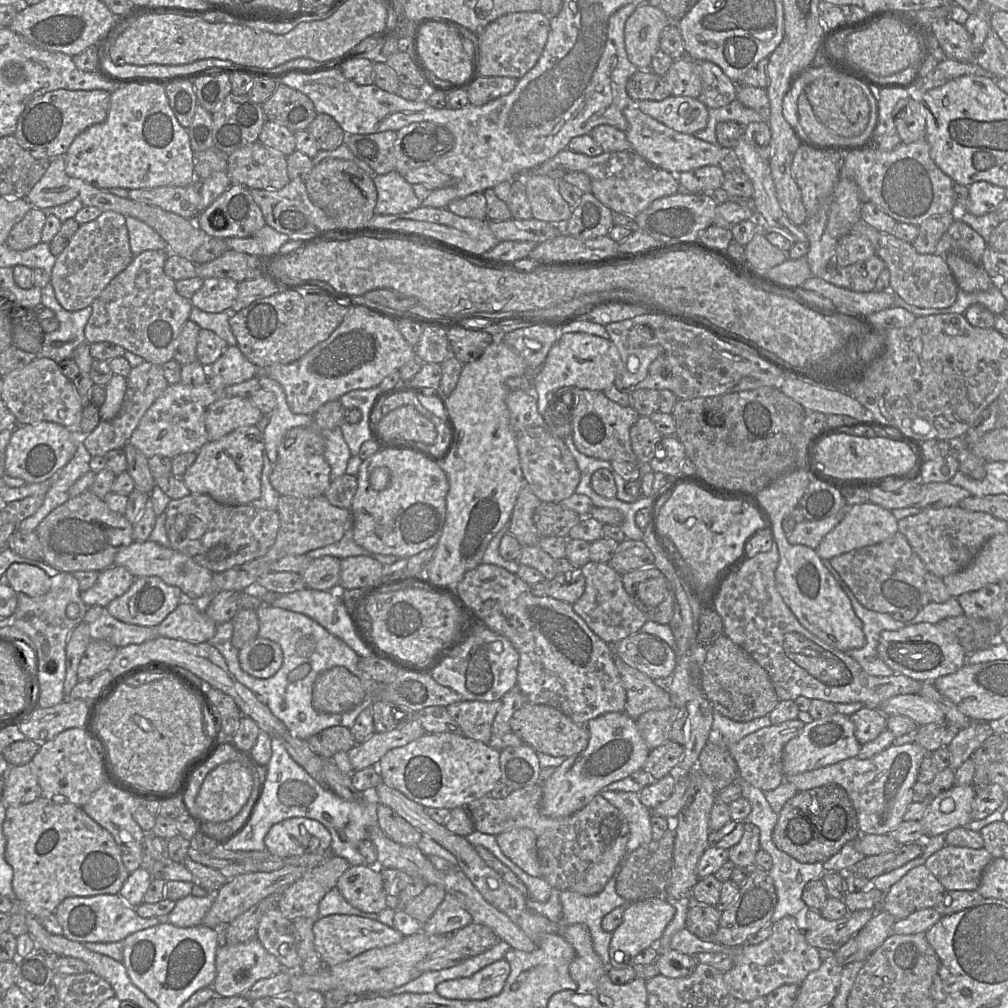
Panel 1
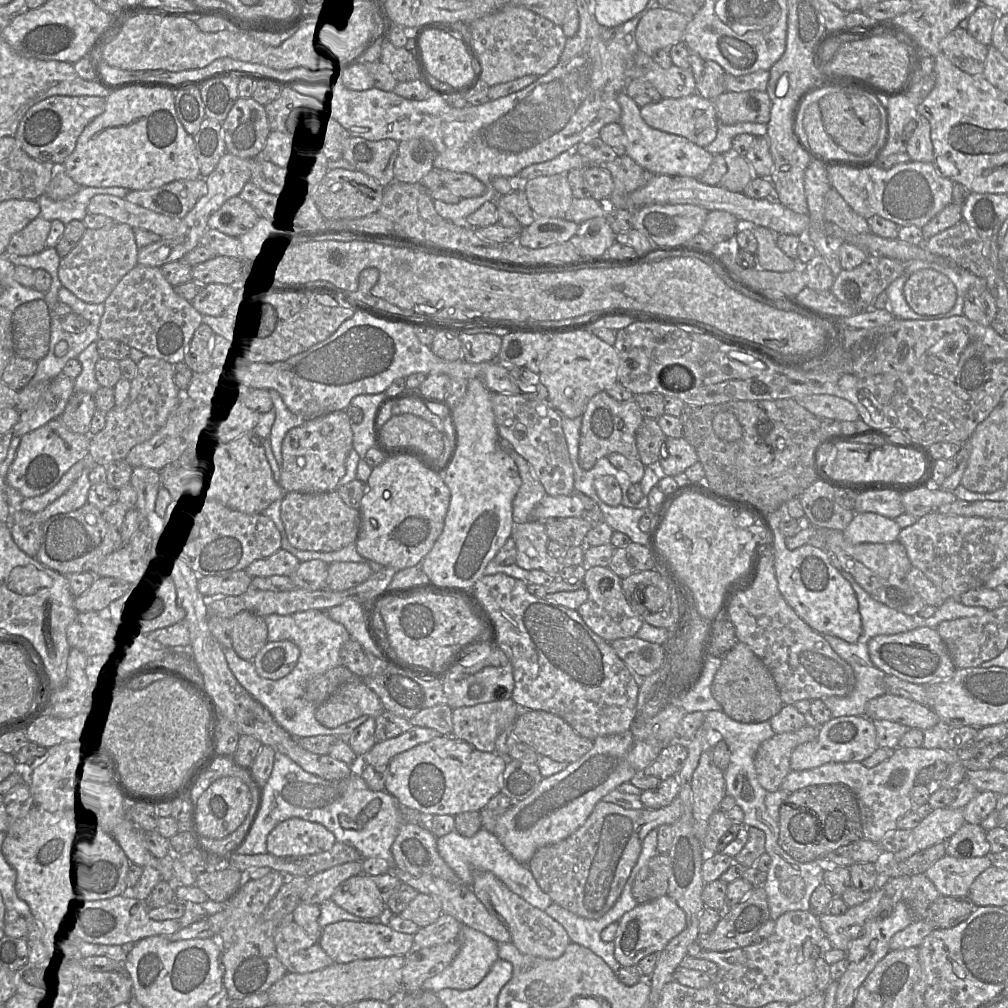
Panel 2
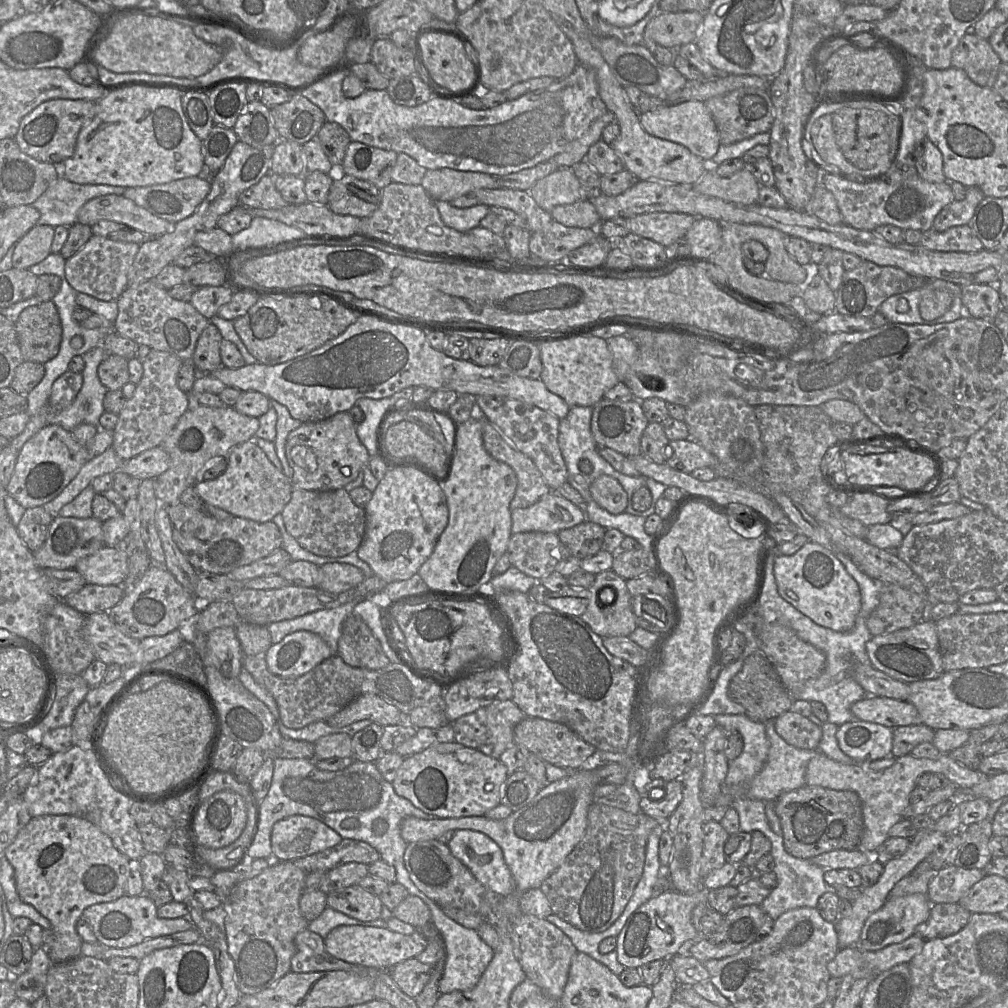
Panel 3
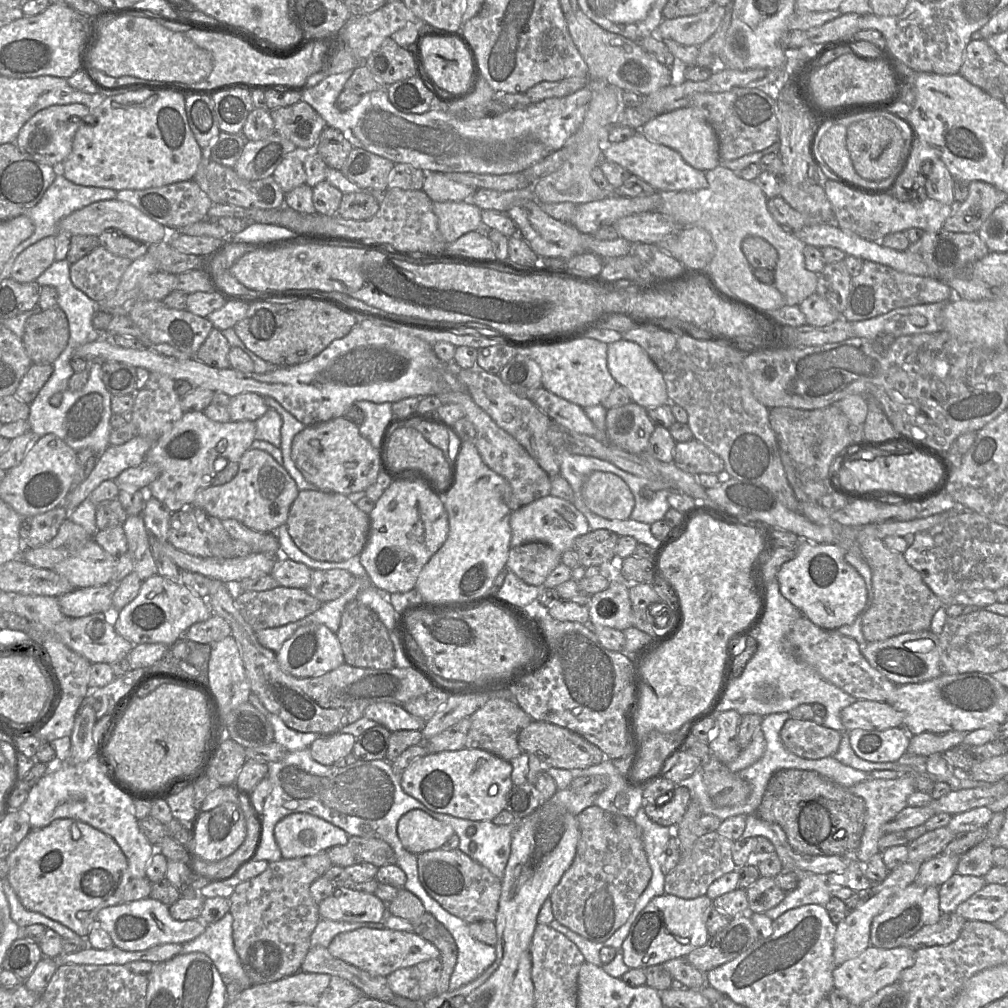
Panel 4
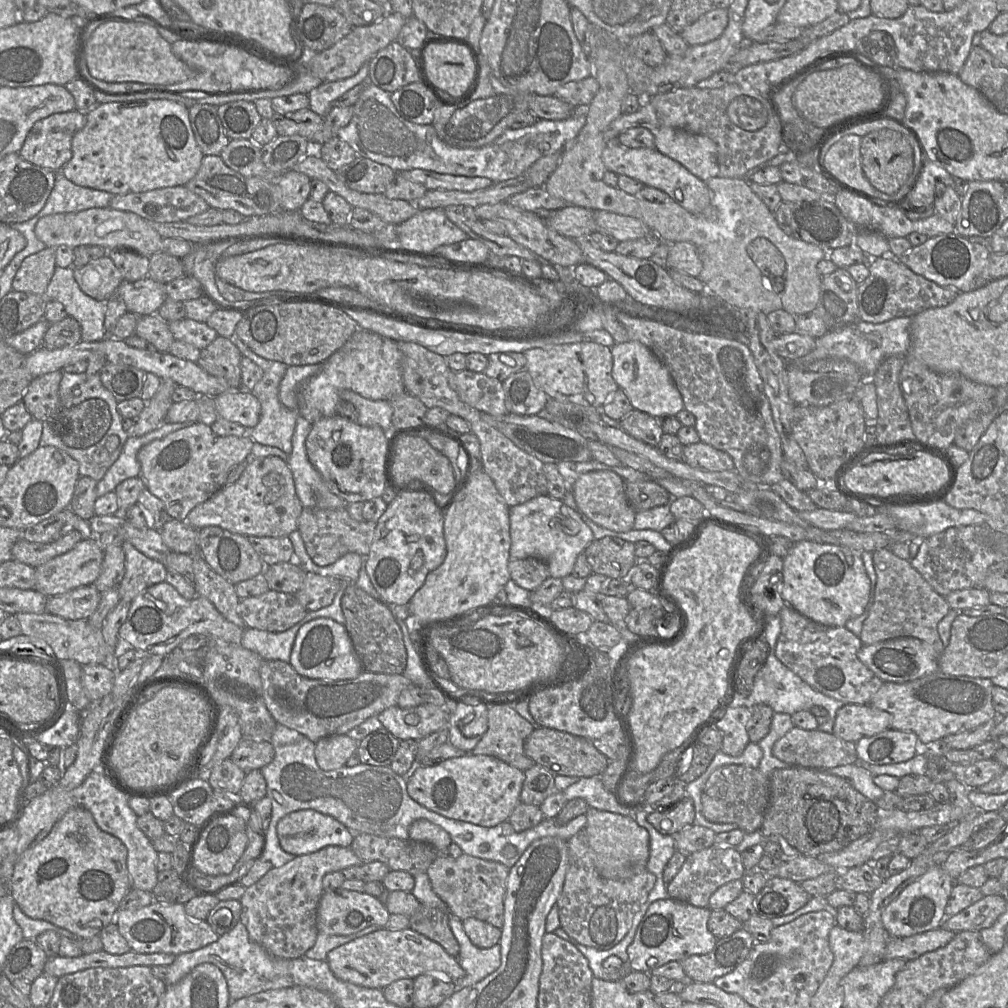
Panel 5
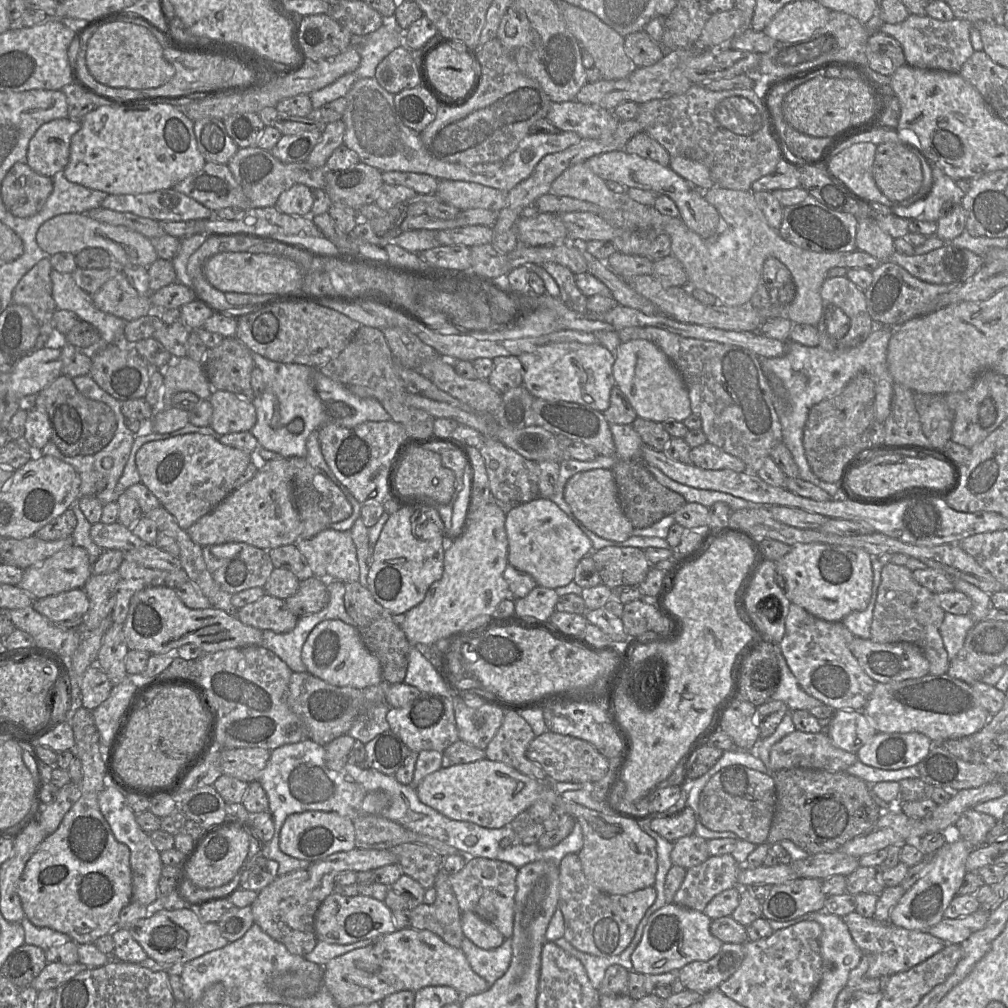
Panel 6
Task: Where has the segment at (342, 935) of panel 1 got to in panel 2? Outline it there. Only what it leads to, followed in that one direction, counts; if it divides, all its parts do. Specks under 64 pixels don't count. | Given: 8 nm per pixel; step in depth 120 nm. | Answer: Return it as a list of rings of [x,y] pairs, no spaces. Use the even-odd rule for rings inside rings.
[[[342,920],[322,928],[319,944],[334,963],[356,960],[406,956],[415,948],[414,935],[393,930],[382,923]]]

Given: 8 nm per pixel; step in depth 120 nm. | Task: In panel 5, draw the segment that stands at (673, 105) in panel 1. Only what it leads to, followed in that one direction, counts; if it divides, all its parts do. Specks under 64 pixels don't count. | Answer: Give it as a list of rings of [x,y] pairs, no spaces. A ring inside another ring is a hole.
[[[660,126],[651,130],[655,148],[662,154],[679,162],[693,175],[703,181],[719,175],[717,144],[705,135]]]

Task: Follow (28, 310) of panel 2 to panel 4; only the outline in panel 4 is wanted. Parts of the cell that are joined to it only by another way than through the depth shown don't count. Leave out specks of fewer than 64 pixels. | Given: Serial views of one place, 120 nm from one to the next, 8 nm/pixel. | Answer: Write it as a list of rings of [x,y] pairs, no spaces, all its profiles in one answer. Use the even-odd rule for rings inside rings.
[[[55,306],[28,318],[21,338],[34,364],[52,364],[69,340],[69,323],[64,311]]]

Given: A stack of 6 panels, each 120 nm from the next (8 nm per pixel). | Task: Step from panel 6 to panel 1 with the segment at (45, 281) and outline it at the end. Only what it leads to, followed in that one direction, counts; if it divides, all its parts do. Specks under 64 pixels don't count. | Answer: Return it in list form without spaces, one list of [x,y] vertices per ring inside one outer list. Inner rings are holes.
[[[32,207],[25,216],[14,225],[7,237],[6,244],[13,250],[27,250],[41,242],[42,230],[47,216],[37,207]]]

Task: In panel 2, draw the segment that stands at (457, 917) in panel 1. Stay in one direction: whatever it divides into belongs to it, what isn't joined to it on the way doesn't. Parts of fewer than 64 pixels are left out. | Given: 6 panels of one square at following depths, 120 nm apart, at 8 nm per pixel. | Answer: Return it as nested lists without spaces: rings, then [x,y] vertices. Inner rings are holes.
[[[442,913],[432,924],[419,928],[414,934],[415,948],[426,948],[453,941],[458,938],[462,923]]]

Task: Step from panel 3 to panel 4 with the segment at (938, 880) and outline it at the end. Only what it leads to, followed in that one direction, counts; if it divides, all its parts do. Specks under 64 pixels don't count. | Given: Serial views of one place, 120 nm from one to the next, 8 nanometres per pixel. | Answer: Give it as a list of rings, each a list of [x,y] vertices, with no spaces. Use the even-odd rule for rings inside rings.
[[[955,873],[939,886],[939,908],[943,914],[955,912],[957,906],[986,885],[984,877]]]

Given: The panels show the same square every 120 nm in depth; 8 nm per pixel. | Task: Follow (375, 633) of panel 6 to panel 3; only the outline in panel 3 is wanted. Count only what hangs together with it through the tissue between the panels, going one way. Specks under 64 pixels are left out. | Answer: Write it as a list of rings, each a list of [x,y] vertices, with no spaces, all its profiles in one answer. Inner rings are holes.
[[[353,614],[342,625],[337,655],[351,667],[369,670],[378,670],[391,663],[369,626]]]

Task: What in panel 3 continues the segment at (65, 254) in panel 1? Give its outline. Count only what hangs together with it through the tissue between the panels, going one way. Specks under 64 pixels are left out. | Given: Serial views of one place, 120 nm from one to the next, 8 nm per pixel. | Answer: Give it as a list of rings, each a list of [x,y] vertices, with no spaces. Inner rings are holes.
[[[92,235],[86,244],[65,261],[65,277],[76,291],[102,301],[116,301],[127,287],[129,269],[139,244]]]

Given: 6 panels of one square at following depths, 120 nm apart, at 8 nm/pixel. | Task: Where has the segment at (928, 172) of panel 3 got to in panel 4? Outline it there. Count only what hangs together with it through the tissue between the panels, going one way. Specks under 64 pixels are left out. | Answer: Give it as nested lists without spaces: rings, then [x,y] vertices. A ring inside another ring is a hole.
[[[940,157],[931,163],[931,170],[926,176],[925,188],[929,198],[947,205],[956,203],[954,197],[955,179]]]

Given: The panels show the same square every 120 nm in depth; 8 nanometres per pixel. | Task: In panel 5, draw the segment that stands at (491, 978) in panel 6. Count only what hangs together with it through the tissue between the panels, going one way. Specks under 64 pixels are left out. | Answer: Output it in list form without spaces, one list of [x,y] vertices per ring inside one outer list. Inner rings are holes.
[[[451,913],[449,926],[459,944],[458,962],[465,971],[463,978],[454,981],[457,989],[474,985],[499,968],[501,964],[500,944],[491,948],[478,948],[467,936],[462,920]]]

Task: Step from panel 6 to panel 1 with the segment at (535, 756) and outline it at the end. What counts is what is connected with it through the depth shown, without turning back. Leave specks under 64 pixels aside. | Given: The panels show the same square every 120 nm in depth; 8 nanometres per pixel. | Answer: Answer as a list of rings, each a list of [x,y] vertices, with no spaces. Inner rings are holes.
[[[525,703],[510,720],[511,731],[537,753],[555,757],[570,757],[586,749],[590,734],[586,725],[579,725],[556,708]]]

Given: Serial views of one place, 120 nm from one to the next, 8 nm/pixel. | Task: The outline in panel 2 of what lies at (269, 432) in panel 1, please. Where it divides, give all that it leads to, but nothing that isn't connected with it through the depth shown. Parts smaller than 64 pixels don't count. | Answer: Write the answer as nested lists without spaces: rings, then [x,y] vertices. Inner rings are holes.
[[[270,389],[268,390],[268,393],[273,402],[273,409],[275,411],[275,421],[271,428],[269,442],[277,465],[279,469],[281,469],[283,439],[289,430],[301,426],[305,420],[292,413],[287,408],[282,397],[276,390]]]

